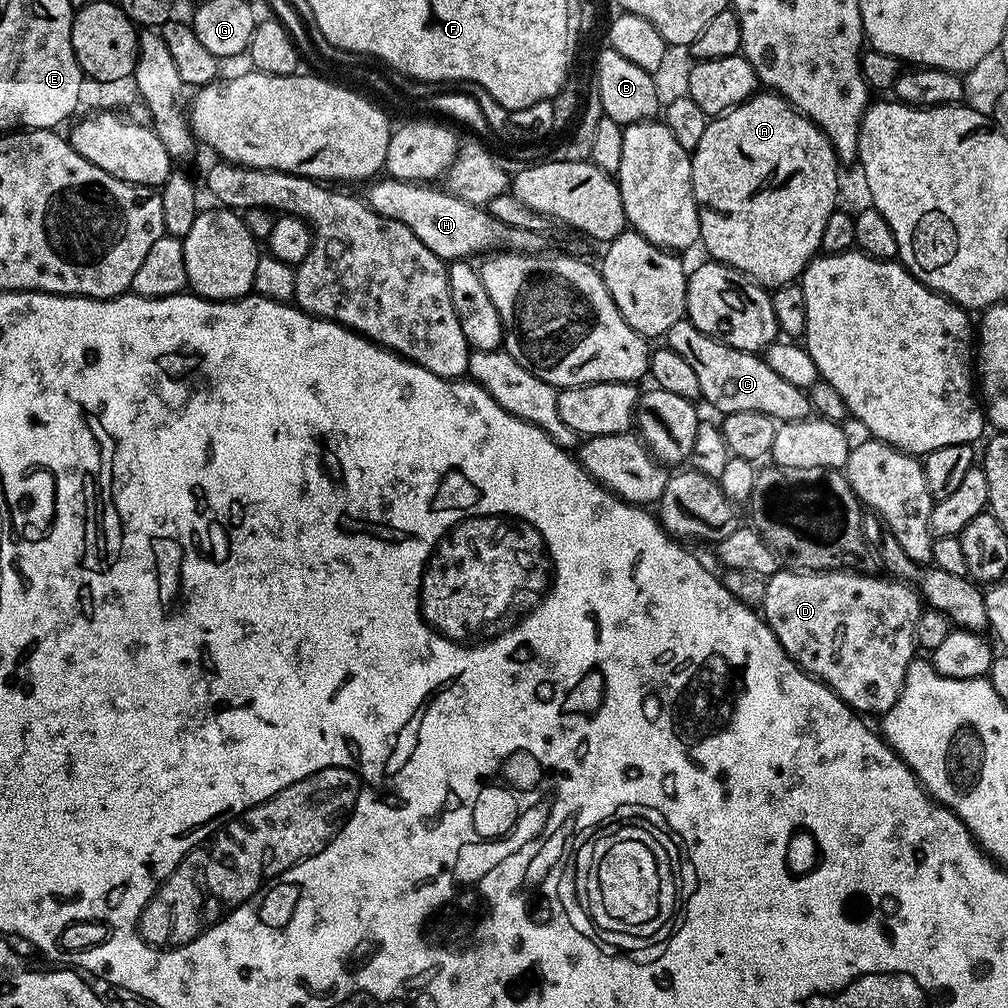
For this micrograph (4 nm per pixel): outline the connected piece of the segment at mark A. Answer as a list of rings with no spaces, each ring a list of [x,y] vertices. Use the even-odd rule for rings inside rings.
[[[760,90],[749,100],[743,100],[737,104],[735,108],[730,108],[727,112],[722,112],[719,116],[709,119],[698,146],[690,155],[692,157],[692,189],[700,219],[699,243],[702,248],[704,244],[705,250],[708,251],[707,255],[720,264],[737,268],[742,274],[750,277],[755,284],[763,284],[769,290],[799,281],[800,277],[804,275],[805,268],[821,251],[820,243],[822,242],[822,230],[826,230],[826,218],[830,218],[830,214],[837,211],[838,208],[836,195],[840,192],[841,165],[838,163],[836,152],[832,149],[832,143],[826,138],[824,131],[813,120],[807,120],[797,108],[792,107],[788,101],[777,96],[775,92]]]

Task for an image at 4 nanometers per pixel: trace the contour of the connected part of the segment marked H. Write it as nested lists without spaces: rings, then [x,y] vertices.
[[[388,178],[385,181],[384,188],[376,183],[371,185],[373,188],[366,195],[368,207],[386,218],[394,218],[394,222],[402,222],[402,226],[412,231],[414,238],[434,250],[442,261],[468,260],[475,252],[488,254],[493,250],[511,250],[529,253],[539,252],[545,247],[545,233],[509,228],[506,222],[488,215],[483,207],[462,202],[462,198],[450,195],[443,187],[411,180]]]

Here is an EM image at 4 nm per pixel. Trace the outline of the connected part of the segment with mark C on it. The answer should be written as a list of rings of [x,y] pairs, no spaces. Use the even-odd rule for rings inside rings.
[[[687,318],[674,322],[666,333],[666,347],[674,350],[692,369],[698,378],[700,395],[709,400],[720,414],[738,410],[758,410],[770,414],[778,422],[785,420],[807,420],[813,415],[812,401],[807,391],[798,386],[790,386],[764,361],[763,355],[743,352],[734,346],[726,346],[722,341],[710,338],[698,330]]]

